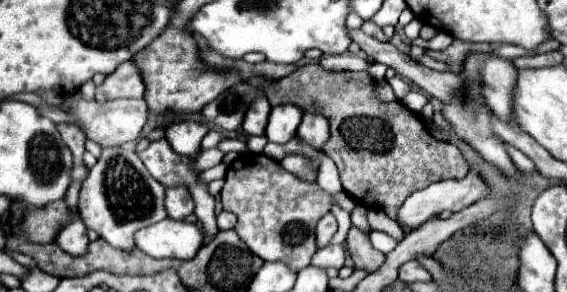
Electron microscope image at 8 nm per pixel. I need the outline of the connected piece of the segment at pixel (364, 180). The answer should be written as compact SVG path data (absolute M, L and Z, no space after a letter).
M305 64L281 80L269 80L265 88L271 106L289 102L299 108L311 108L311 102L317 102L331 124L331 136L325 142L323 150L335 162L343 190L351 194L355 200L361 200L359 204L383 210L389 218L395 218L395 210L399 210L399 206L409 194L437 182L439 176L467 174L469 168L461 152L453 144L435 140L425 130L421 118L413 114L409 108L405 108L401 102L393 104L377 102L373 98L373 84L375 82L365 72L327 72L319 64Z

